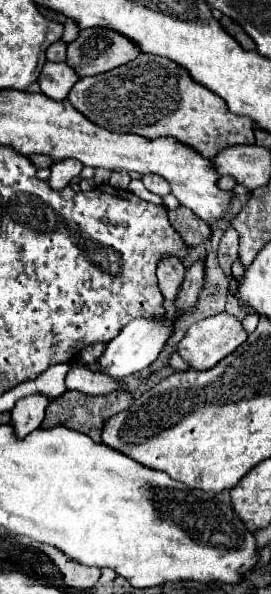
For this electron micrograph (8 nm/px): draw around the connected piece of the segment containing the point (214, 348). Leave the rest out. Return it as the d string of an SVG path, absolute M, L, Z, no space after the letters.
M219 313L193 323L181 339L177 351L191 369L205 371L233 353L245 339L247 333L237 317Z

